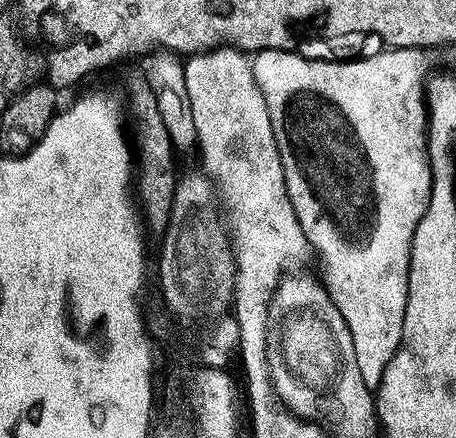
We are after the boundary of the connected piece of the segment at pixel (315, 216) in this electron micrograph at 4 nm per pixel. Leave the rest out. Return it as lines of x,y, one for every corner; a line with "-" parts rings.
389,47
384,51
386,53
377,53
374,57
363,58
362,61
308,61
307,58
300,57
300,52
283,49
268,49
266,53
256,54
255,57
259,91
263,91
263,99
271,115
271,127
275,131
279,155
283,159
287,191
295,207
299,227
303,227
303,235
307,235
310,250
325,264
323,284
328,290
329,298
335,303
335,307
339,307
351,331
351,343
355,343
355,359
359,362
363,383
367,383
367,387
374,391
381,386
383,371
387,371
387,363
391,363
395,351
401,345
403,319
407,311
409,294
411,243
429,206
433,186
433,171
429,168
427,148
427,101
423,96
423,86
427,81
425,72
429,69
429,61
425,58
428,57
426,50

